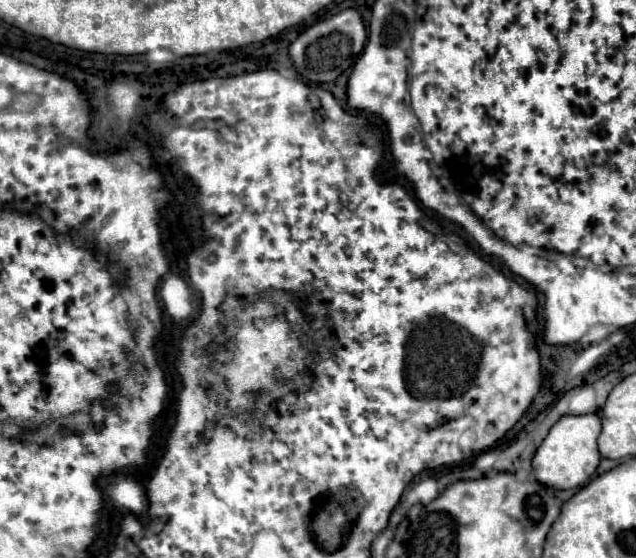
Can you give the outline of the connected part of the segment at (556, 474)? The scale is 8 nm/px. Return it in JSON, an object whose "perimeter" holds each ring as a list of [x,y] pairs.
{"perimeter":[[[582,414],[582,416],[564,416],[560,418],[548,432],[546,440],[538,448],[538,454],[532,460],[534,478],[554,490],[568,490],[582,486],[590,480],[600,464],[600,452],[596,440],[600,436],[600,418],[598,414]]]}

